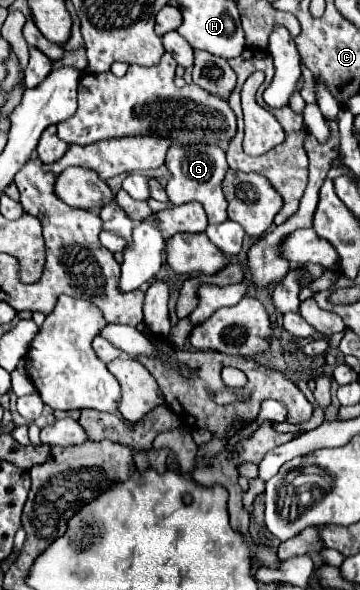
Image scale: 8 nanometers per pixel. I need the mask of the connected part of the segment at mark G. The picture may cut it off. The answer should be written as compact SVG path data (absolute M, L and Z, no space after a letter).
M170 146L166 156L166 166L172 174L172 178L166 184L166 194L172 204L182 204L182 190L186 202L200 202L208 214L208 224L220 224L226 222L226 198L222 194L222 180L228 170L226 154L220 146Z

